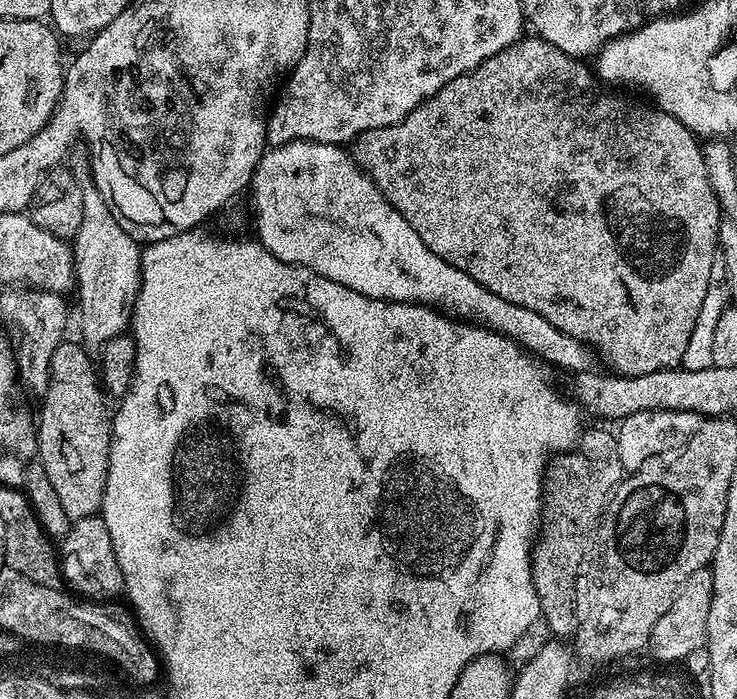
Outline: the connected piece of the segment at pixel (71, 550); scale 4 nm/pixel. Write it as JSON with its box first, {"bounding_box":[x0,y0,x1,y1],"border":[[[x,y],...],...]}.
{"bounding_box":[58,514,125,597],"border":[[[97,514],[95,516],[87,516],[86,518],[82,518],[81,520],[73,520],[72,528],[59,541],[58,555],[60,557],[60,574],[63,583],[67,585],[69,589],[75,590],[77,593],[79,593],[81,597],[123,597],[125,595],[124,575],[122,574],[122,566],[118,566],[118,558],[114,554],[114,542],[110,542],[110,530],[106,526],[103,515]]]}

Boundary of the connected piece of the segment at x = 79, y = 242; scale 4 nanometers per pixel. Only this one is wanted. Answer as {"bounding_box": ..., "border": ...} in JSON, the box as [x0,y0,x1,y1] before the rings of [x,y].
{"bounding_box":[71,163,141,349],"border":[[[87,163],[71,165],[74,182],[82,190],[82,226],[71,241],[76,267],[75,295],[80,295],[80,336],[89,349],[103,348],[110,338],[123,336],[132,323],[132,308],[140,293],[141,245],[122,226],[106,206],[106,198],[92,180],[92,170]]]}

